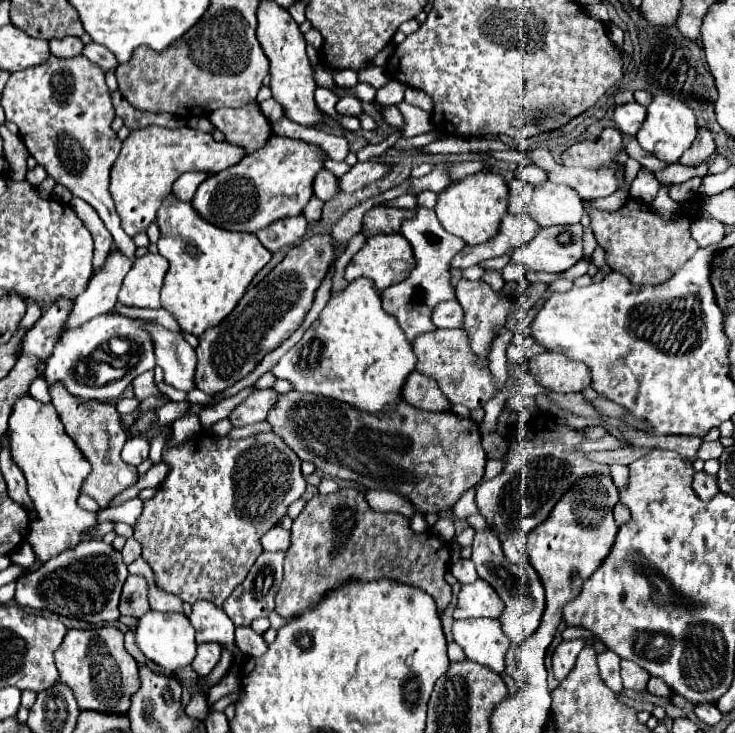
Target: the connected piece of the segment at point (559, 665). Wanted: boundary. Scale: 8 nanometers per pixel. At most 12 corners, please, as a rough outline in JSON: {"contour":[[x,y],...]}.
{"contour":[[583,640],[561,642],[551,656],[553,676],[561,682],[573,670]]}

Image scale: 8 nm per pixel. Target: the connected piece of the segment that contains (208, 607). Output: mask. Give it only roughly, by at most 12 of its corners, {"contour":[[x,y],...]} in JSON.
{"contour":[[195,602],[197,644],[219,642],[237,654],[235,626],[221,608]]}

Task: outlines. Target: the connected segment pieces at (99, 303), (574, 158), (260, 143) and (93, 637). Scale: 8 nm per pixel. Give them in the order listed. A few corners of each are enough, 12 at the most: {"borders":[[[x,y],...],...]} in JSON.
{"borders":[[[113,246],[75,298],[67,328],[113,310],[133,262]],[[605,128],[595,142],[563,152],[565,166],[601,168],[623,148],[621,132]],[[259,102],[207,118],[245,154],[263,148],[271,122]],[[115,626],[67,630],[59,682],[79,710],[125,716],[139,666]]]}

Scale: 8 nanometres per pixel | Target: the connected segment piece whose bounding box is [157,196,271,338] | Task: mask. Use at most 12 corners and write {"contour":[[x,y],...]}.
{"contour":[[167,196],[165,308],[187,334],[219,326],[271,252]]}

